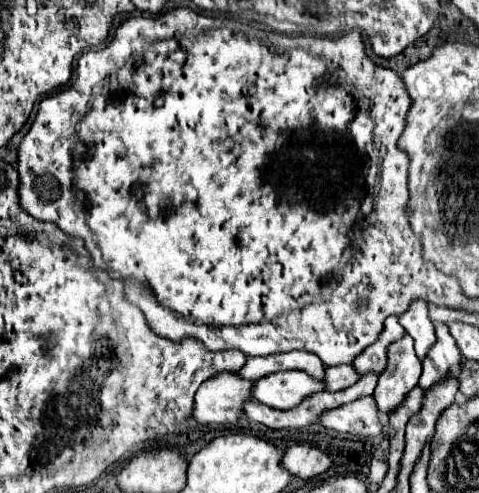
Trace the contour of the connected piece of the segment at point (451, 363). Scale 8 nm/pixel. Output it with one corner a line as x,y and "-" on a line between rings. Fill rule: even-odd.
434,323
434,327
436,343
430,347
426,359
422,359
422,379
418,381
422,389
428,389
450,371
458,371
462,359
462,353
454,347
454,337
448,333
448,327
444,323

